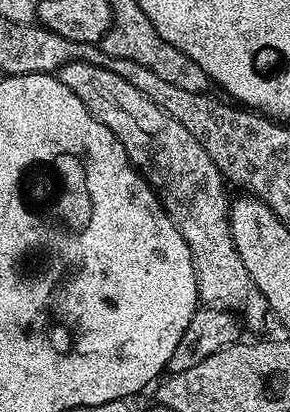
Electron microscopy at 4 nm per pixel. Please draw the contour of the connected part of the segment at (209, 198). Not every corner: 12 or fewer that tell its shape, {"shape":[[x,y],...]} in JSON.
{"shape":[[107,65],[58,77],[118,136],[190,248],[199,301],[270,311],[234,246],[226,179]]}

